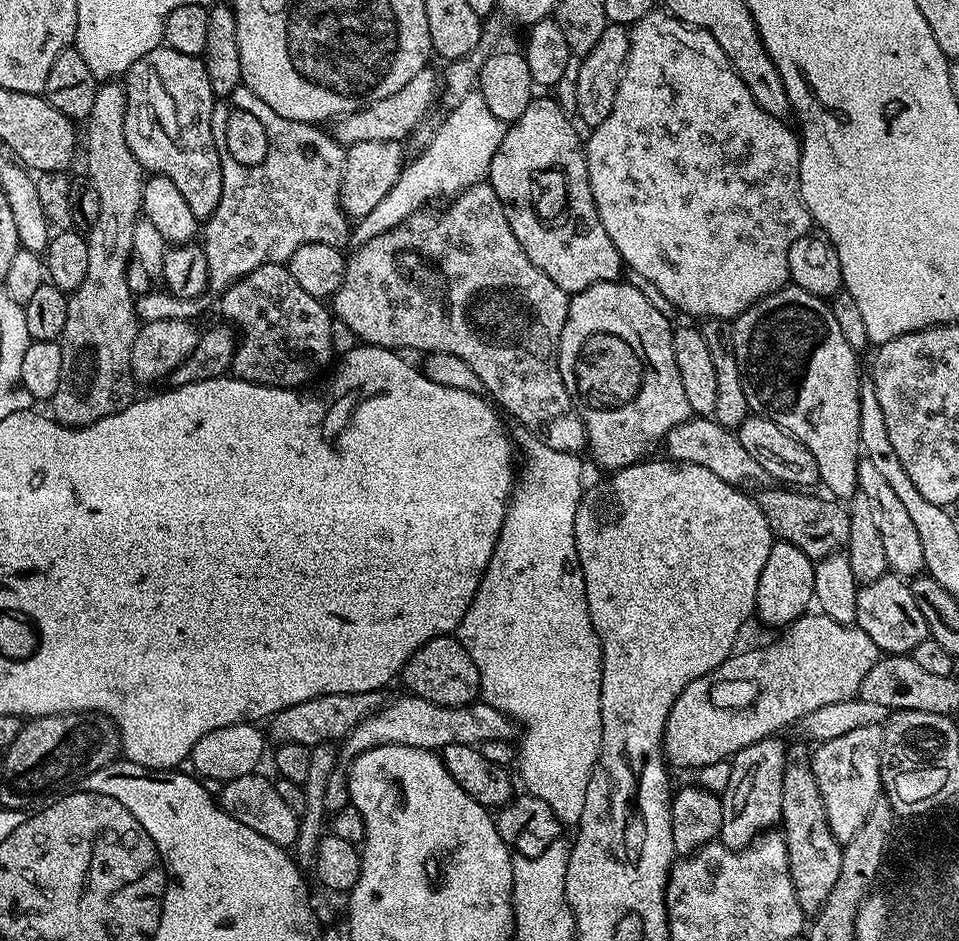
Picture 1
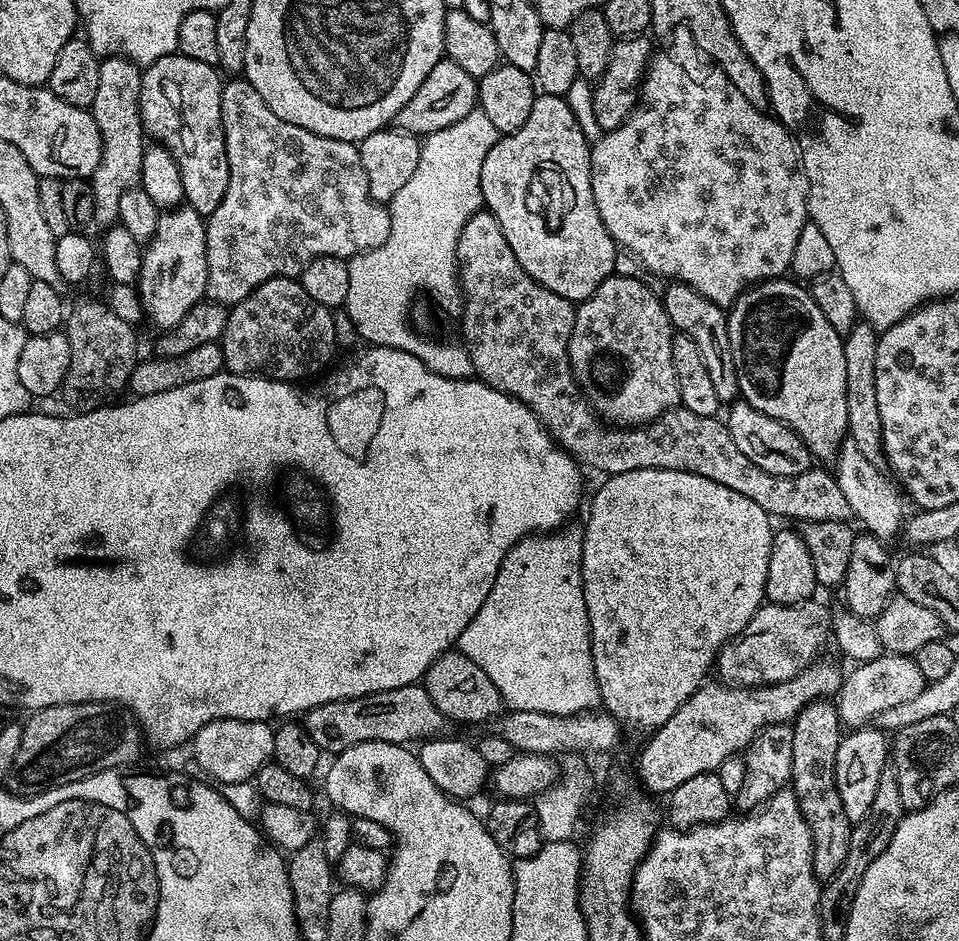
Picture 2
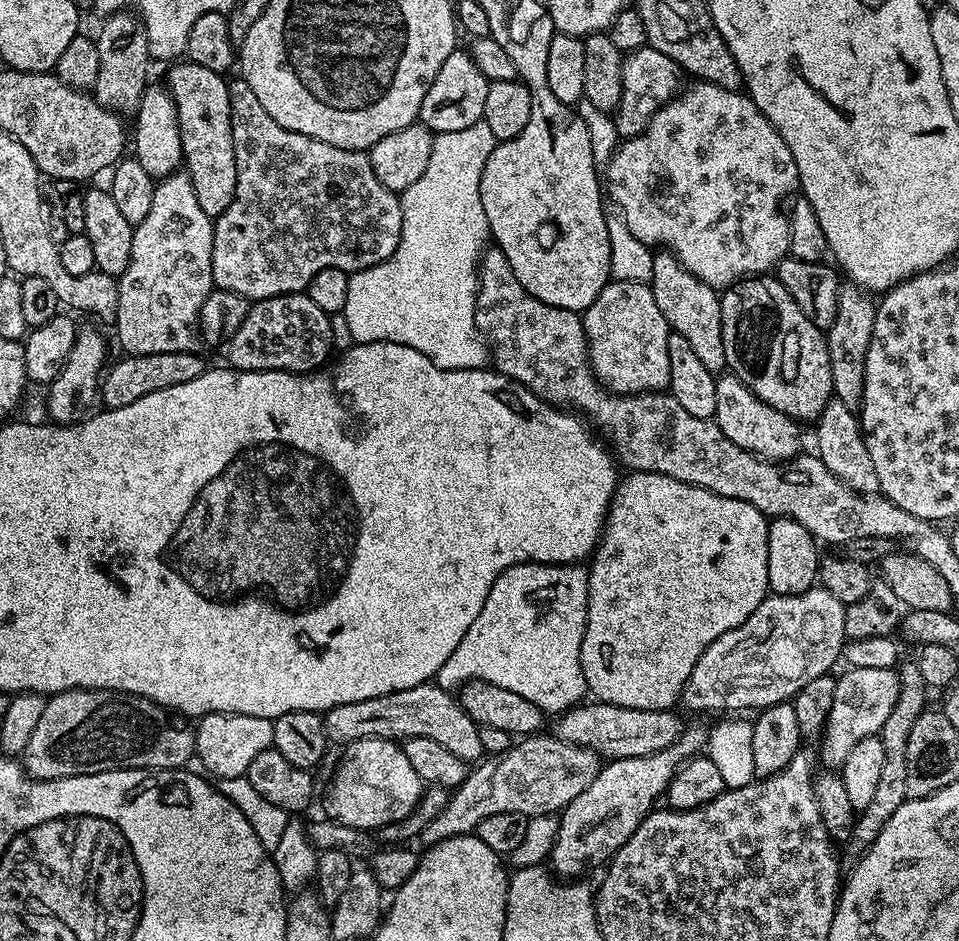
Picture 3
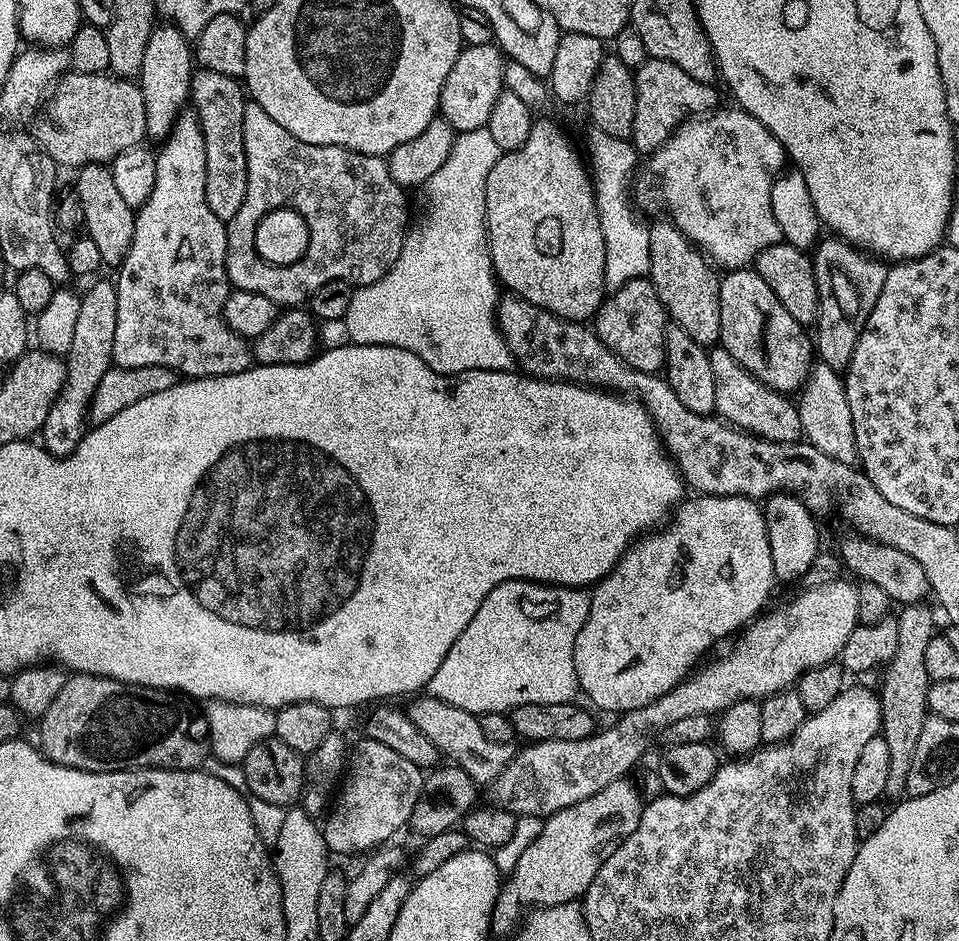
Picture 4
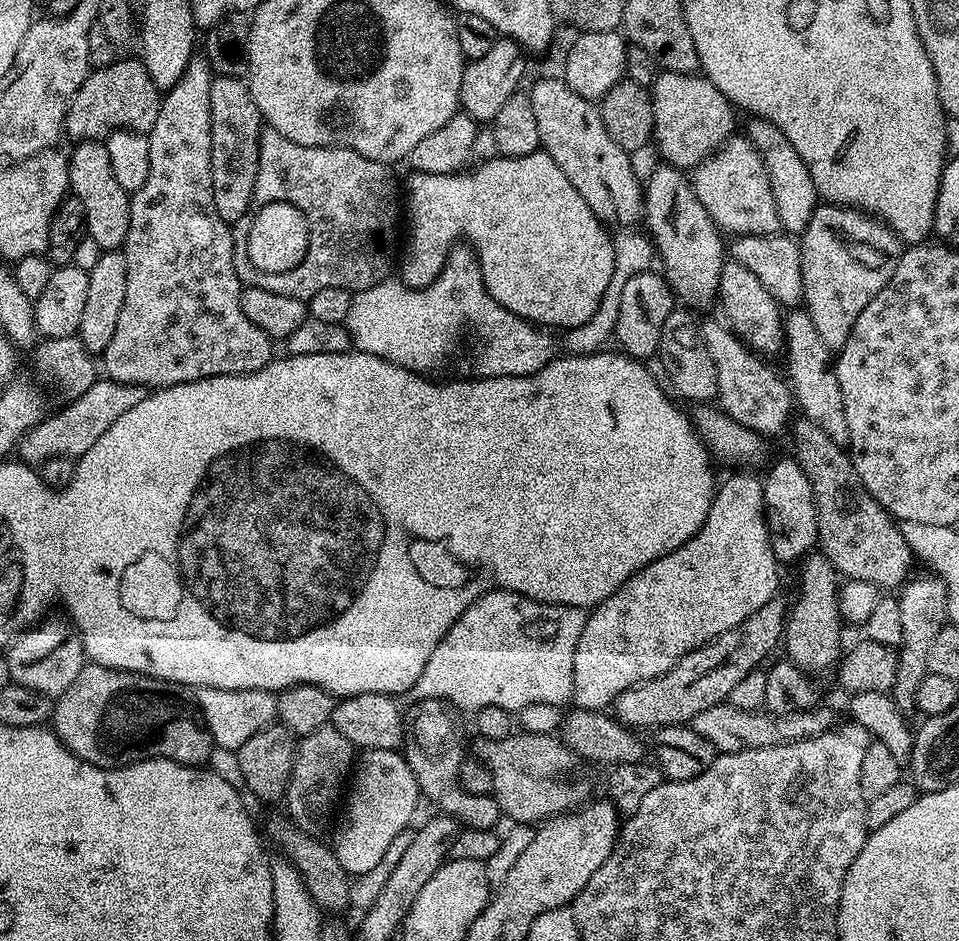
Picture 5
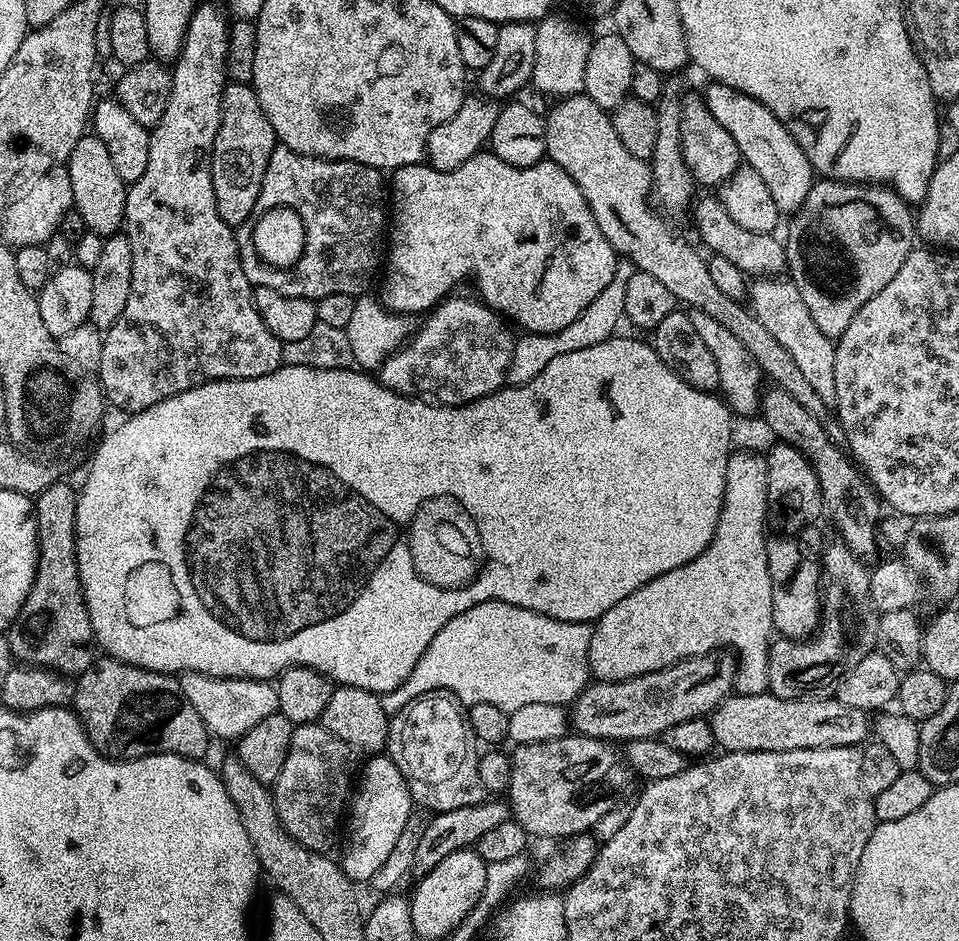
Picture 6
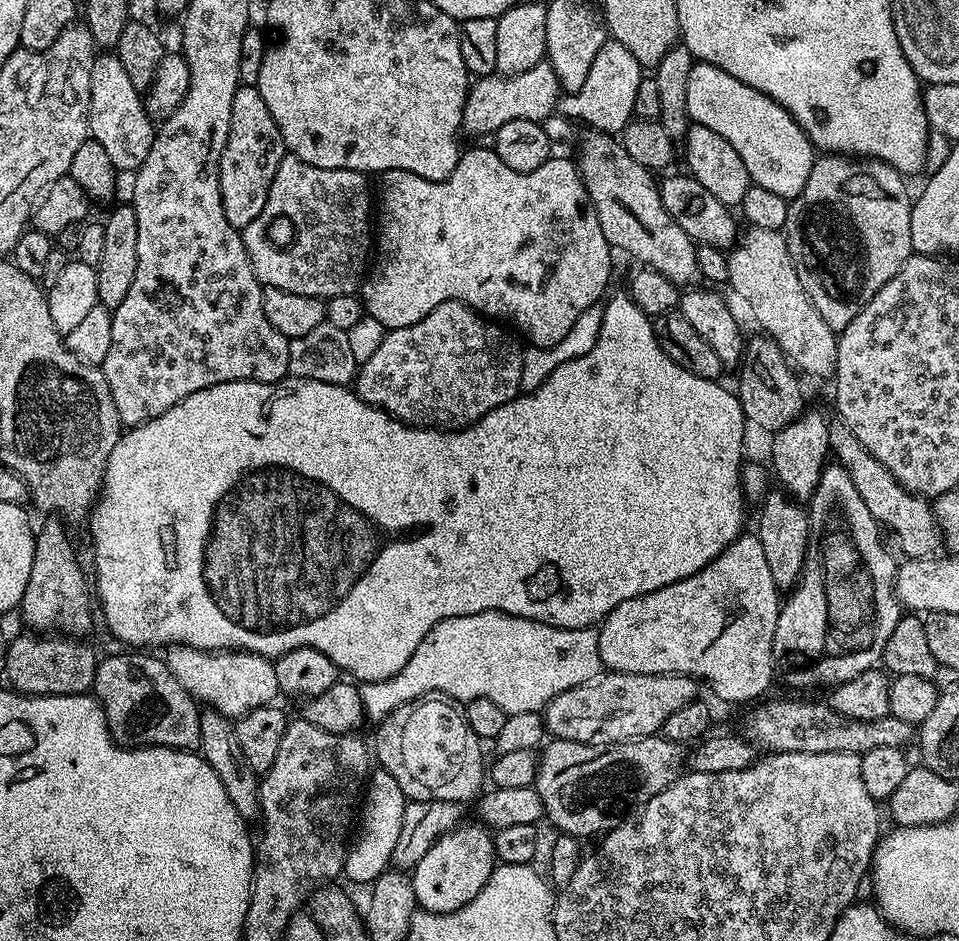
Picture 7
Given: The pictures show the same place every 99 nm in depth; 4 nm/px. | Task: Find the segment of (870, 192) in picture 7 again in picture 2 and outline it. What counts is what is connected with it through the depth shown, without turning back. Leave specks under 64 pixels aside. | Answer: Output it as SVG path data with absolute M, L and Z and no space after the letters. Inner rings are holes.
M858 322L844 337L846 352L846 422L848 436L875 468L883 469L888 462L882 438L882 414L878 414L878 390L874 386L874 358L878 358L877 329Z

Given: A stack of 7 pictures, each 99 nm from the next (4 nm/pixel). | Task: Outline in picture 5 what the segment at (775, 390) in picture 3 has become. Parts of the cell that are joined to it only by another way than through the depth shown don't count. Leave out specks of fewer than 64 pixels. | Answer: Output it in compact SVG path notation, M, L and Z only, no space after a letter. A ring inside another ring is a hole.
M729 259L720 275L718 304L724 307L723 319L729 328L752 349L764 358L772 358L776 351L784 348L784 324L781 305L737 260Z

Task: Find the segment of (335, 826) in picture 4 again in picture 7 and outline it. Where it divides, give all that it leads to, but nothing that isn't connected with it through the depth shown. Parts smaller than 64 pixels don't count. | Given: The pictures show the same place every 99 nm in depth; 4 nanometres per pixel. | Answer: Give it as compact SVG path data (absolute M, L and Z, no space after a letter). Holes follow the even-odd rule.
M377 767L375 771L369 775L366 781L366 787L362 792L362 807L358 812L358 828L360 824L360 833L355 833L354 839L351 841L348 853L344 859L343 879L353 880L356 884L371 885L373 880L377 880L382 873L389 871L392 855L394 854L394 845L398 842L398 833L402 830L402 814L406 797L403 790L398 786L398 782L394 782L394 778L385 770L385 768Z

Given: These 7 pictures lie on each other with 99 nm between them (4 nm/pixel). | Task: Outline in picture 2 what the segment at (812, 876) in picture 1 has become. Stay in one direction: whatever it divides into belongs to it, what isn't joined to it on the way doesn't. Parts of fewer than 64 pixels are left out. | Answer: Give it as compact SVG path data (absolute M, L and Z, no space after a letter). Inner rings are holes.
M831 699L811 700L791 721L794 730L794 758L790 787L812 831L812 868L817 879L827 880L842 866L850 848L851 821L846 818L836 785L836 759L842 735L840 715Z

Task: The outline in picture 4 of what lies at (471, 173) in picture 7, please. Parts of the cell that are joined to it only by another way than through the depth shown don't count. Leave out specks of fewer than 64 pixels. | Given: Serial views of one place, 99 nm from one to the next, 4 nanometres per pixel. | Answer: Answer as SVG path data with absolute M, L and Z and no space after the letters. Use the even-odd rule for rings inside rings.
M537 119L530 130L530 138L526 138L518 150L501 155L488 175L486 206L488 249L497 281L503 287L505 284L511 295L521 296L526 302L545 308L564 320L591 321L606 299L603 278L606 250L589 169L583 159L580 161L567 134L554 121Z

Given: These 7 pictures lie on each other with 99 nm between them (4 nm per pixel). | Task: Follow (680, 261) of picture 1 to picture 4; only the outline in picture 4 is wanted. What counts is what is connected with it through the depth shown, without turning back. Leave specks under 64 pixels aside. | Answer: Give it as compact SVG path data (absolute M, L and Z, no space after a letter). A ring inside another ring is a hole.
M739 106L731 107L717 107L707 114L689 118L683 124L677 126L672 132L672 136L666 138L664 145L658 150L651 152L647 157L648 165L644 168L644 189L640 192L641 198L648 200L652 196L652 191L656 191L657 202L669 212L665 213L670 217L672 223L678 226L678 230L682 230L682 234L686 234L686 238L691 240L713 265L719 266L724 270L747 268L755 261L758 254L762 254L762 250L766 250L766 246L774 246L781 243L782 237L778 230L778 222L774 218L774 210L770 210L770 190L786 164L786 153L778 142L778 138L774 138L774 134L770 134L770 130L766 130L766 126L762 126L762 122L758 122L758 118L754 118L754 114L750 114L745 108Z

